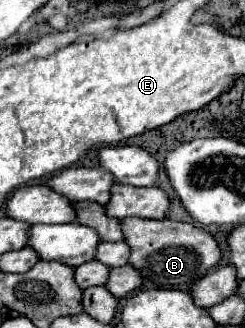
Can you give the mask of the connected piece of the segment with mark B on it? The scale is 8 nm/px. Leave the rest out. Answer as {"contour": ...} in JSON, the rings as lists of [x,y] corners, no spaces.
{"contour":[[[127,217],[121,221],[125,243],[131,245],[131,265],[135,269],[141,269],[143,273],[143,285],[141,289],[189,289],[191,283],[205,277],[209,269],[213,269],[223,253],[215,241],[215,237],[195,227],[193,223],[183,221],[171,221],[171,219],[139,219],[139,217]]]}

